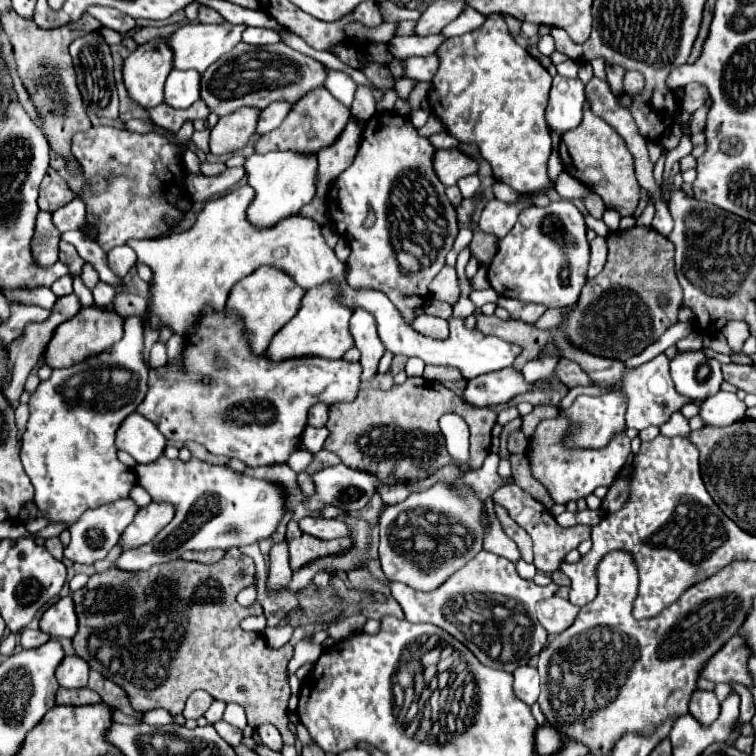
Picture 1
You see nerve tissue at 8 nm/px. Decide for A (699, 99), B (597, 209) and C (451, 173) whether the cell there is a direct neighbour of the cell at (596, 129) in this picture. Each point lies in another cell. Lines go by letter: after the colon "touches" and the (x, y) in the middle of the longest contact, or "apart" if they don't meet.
A: apart
B: touches (598, 195)
C: apart

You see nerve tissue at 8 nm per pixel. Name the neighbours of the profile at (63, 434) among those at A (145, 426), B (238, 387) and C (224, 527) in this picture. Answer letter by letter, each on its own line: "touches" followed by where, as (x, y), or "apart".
A: touches (119, 426)
B: touches (147, 390)
C: touches (135, 475)

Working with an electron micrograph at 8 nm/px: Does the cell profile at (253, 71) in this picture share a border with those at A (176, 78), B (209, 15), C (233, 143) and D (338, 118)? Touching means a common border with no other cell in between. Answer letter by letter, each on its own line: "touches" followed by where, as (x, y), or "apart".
A: touches (200, 87)
B: apart
C: touches (239, 108)
D: touches (309, 91)

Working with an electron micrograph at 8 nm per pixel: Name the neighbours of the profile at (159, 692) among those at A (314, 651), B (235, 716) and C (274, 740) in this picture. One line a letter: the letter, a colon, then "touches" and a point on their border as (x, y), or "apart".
A: touches (289, 660)
B: touches (242, 707)
C: touches (275, 728)

